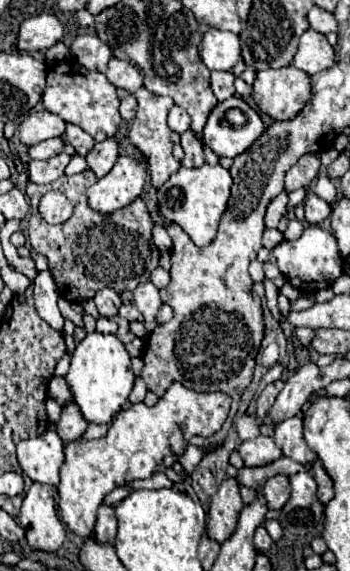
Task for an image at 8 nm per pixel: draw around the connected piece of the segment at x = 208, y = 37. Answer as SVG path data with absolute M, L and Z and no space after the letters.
M208 29L202 37L200 57L210 71L228 71L240 59L240 37L220 29Z

